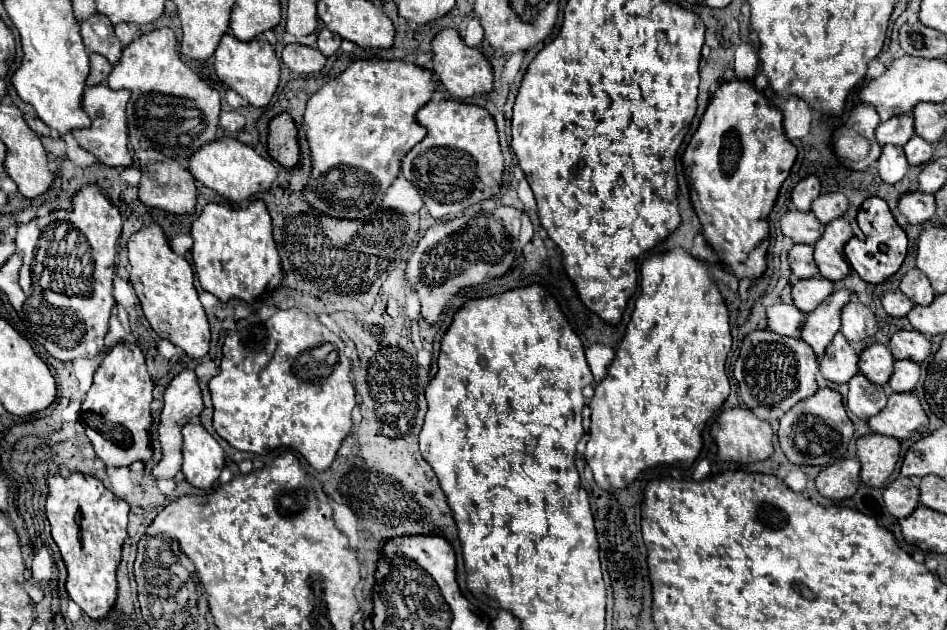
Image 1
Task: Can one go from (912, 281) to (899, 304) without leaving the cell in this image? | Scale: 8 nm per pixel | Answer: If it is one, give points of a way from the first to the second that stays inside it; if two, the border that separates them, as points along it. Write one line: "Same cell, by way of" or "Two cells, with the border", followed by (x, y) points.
Two cells, with the border (899, 290), (904, 295), (906, 295), (906, 297), (908, 297), (908, 299), (910, 299), (912, 303), (915, 304)

